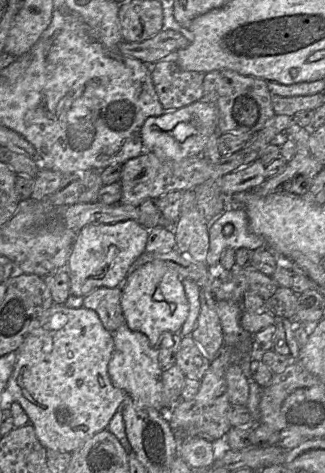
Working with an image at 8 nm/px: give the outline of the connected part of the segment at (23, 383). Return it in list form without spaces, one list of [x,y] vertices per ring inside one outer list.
[[[54,303],[43,313],[38,327],[26,336],[16,351],[14,370],[7,382],[6,399],[20,404],[39,442],[46,449],[72,453],[88,439],[107,429],[114,414],[122,409],[127,396],[112,384],[108,374],[113,351],[113,333],[103,326],[94,310],[83,306],[68,308]]]

